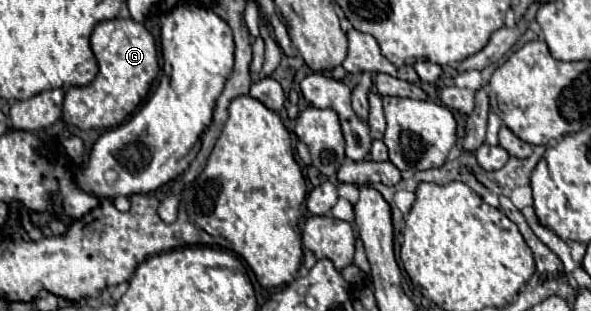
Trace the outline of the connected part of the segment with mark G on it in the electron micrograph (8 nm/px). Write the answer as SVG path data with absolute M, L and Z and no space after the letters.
M131 18L99 22L91 34L99 74L89 86L71 86L65 92L63 120L75 128L115 128L148 96L151 82L159 74L157 48L149 30Z

